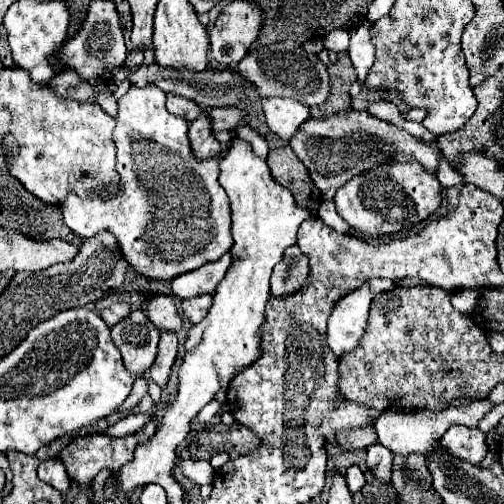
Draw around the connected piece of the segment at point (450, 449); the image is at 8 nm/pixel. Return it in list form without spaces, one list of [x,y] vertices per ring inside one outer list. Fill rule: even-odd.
[[[451,427],[441,439],[441,447],[457,459],[479,465],[487,453],[487,445],[483,443],[483,433],[479,429],[467,427]]]

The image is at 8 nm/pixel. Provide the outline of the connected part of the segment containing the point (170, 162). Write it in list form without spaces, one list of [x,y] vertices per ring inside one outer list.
[[[131,87],[129,93],[119,101],[117,127],[113,133],[117,145],[119,191],[113,199],[99,197],[103,195],[99,189],[83,199],[69,191],[67,199],[59,205],[67,227],[83,239],[89,239],[99,231],[111,231],[129,267],[135,273],[157,281],[171,281],[187,271],[203,267],[205,263],[217,261],[231,249],[231,217],[227,193],[217,181],[219,165],[229,149],[221,151],[213,159],[197,159],[191,149],[187,131],[189,123],[165,109],[165,93],[159,87]]]

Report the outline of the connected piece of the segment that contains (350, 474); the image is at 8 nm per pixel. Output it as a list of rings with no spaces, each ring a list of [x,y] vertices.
[[[351,465],[345,473],[345,479],[347,479],[347,485],[351,491],[359,491],[365,485],[365,477],[363,477],[363,471],[359,465]]]

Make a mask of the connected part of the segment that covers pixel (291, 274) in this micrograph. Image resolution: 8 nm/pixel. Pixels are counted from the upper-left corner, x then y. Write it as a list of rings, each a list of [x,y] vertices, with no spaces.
[[[293,245],[283,253],[281,263],[271,275],[271,297],[283,299],[301,291],[309,281],[309,259],[303,251]]]

